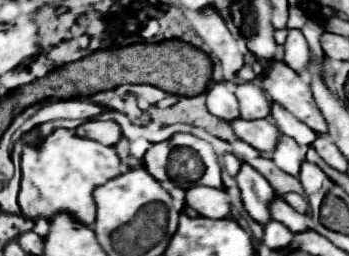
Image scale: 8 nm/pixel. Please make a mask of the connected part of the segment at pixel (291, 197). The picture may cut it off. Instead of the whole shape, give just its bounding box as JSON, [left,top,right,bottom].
[284,192,308,214]

